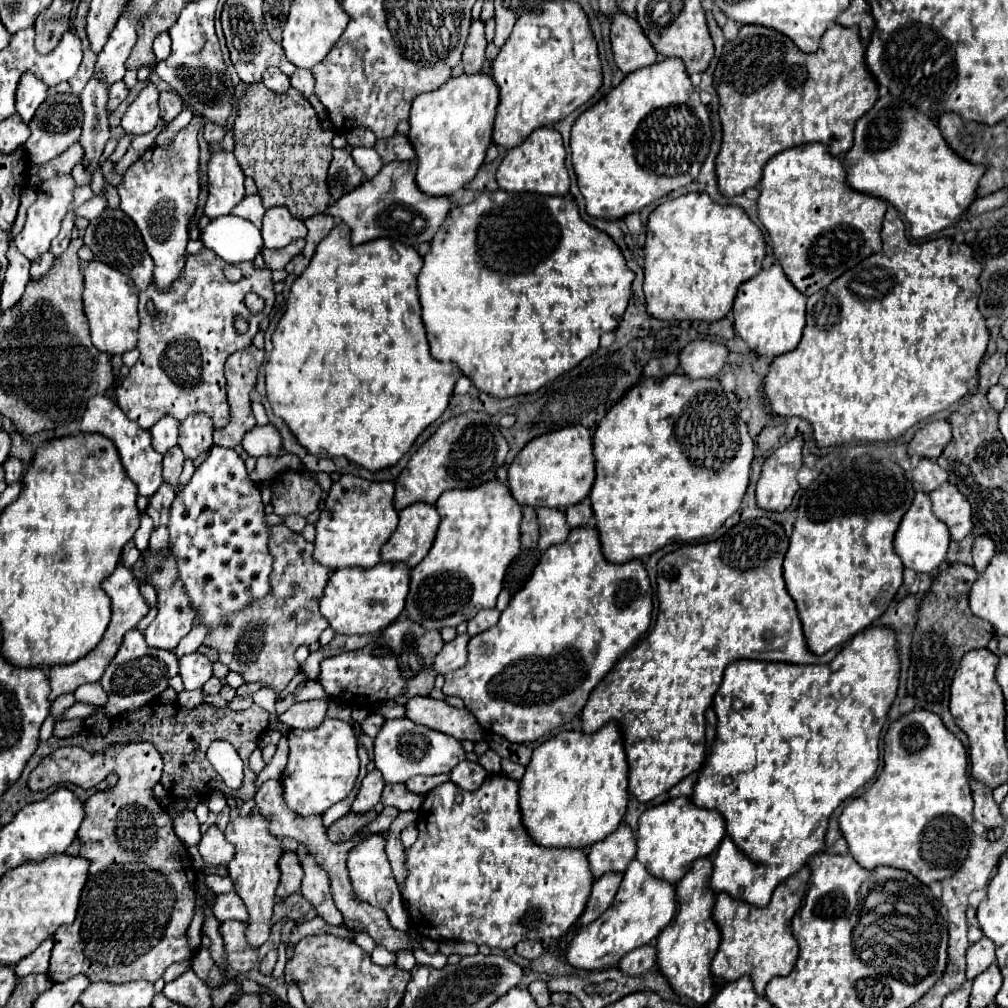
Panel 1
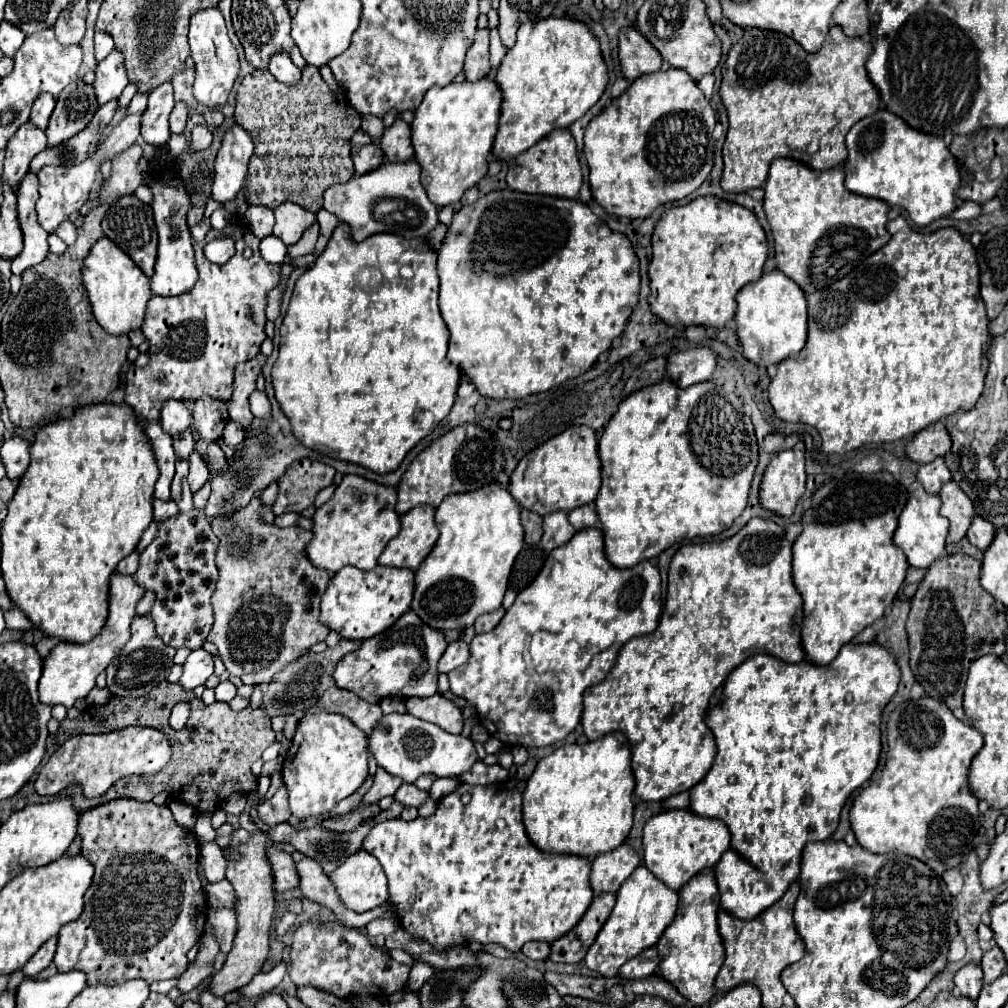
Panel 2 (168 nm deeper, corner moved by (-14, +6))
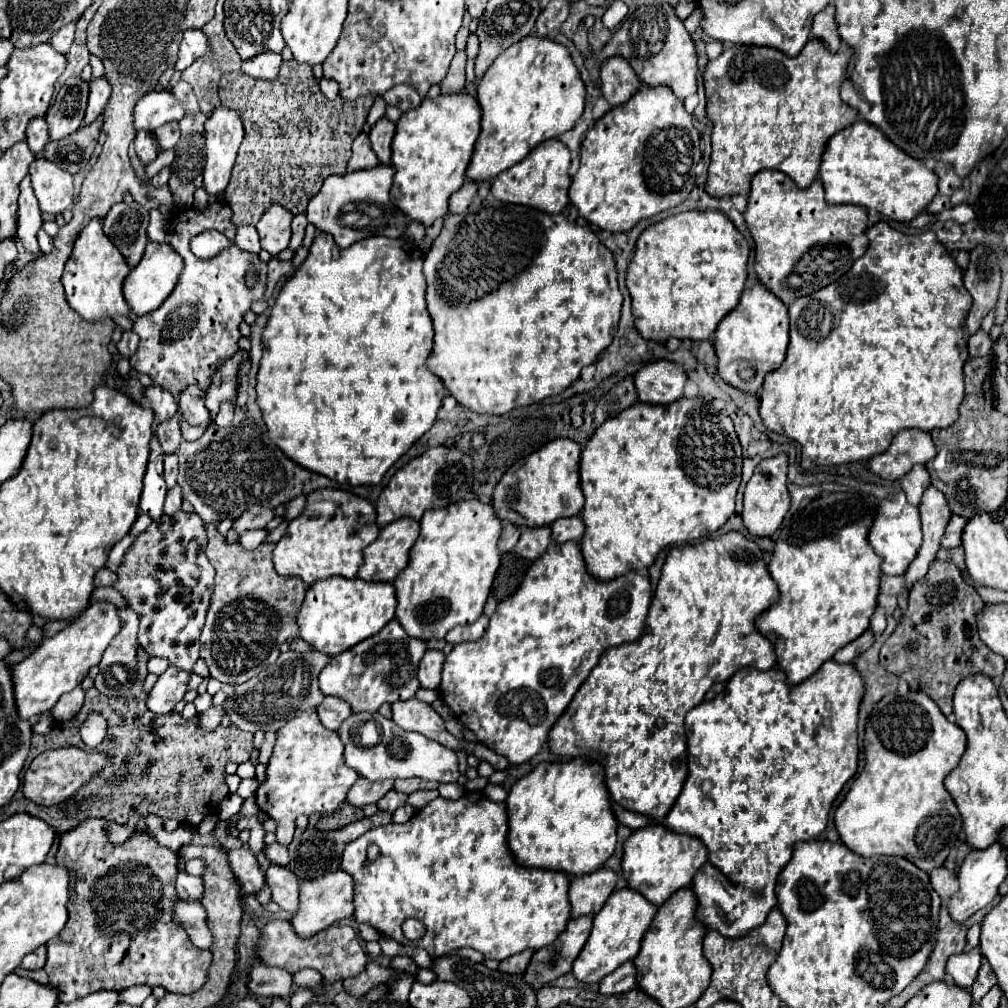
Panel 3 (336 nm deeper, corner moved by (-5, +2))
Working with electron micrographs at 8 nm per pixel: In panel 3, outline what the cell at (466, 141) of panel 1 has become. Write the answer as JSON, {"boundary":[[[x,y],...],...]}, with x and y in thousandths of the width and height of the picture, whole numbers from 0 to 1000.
{"boundary":[[[461,91],[436,93],[434,97],[420,97],[414,107],[400,111],[400,115],[394,121],[394,131],[388,145],[390,149],[388,165],[392,167],[390,185],[388,185],[390,202],[396,208],[400,208],[408,218],[420,220],[422,224],[428,224],[434,216],[443,214],[445,194],[451,188],[455,188],[461,181],[461,171],[467,161],[475,131],[477,131],[477,105],[469,95]]]}

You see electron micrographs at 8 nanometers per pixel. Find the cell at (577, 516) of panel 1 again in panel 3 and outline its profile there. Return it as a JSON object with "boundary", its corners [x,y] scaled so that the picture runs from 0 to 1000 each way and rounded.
{"boundary":[[[566,512],[566,514],[555,514],[547,520],[549,526],[549,536],[551,538],[574,538],[578,528],[580,528],[580,520],[574,512]]]}

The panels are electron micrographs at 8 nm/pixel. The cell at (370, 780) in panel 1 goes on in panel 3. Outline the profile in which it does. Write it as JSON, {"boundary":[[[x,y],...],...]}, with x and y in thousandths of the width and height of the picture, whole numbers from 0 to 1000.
{"boundary":[[[356,772],[350,782],[344,788],[344,796],[350,800],[364,800],[376,796],[386,784],[390,784],[390,774],[380,776],[368,776],[362,772]]]}

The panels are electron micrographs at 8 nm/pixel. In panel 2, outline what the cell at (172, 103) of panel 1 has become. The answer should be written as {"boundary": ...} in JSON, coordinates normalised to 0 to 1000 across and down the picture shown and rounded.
{"boundary":[[[175,101],[173,109],[169,111],[169,131],[171,133],[181,133],[185,127],[185,119],[187,119],[187,107],[181,101]]]}

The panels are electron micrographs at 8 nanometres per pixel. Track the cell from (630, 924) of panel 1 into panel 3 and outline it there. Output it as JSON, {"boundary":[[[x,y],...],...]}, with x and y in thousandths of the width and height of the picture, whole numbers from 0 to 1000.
{"boundary":[[[624,879],[610,883],[608,889],[604,889],[604,893],[600,895],[600,899],[590,907],[586,929],[568,956],[570,970],[578,976],[588,976],[588,974],[594,974],[598,968],[606,966],[618,954],[628,952],[636,940],[636,933],[644,917],[648,915],[652,903],[654,901],[650,897],[640,893],[640,889],[636,889]]]}

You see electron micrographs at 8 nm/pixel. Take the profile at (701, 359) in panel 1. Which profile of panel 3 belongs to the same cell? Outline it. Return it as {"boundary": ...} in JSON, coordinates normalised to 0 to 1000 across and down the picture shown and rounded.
{"boundary":[[[652,357],[630,371],[634,397],[642,401],[666,401],[678,393],[682,369],[676,361]]]}

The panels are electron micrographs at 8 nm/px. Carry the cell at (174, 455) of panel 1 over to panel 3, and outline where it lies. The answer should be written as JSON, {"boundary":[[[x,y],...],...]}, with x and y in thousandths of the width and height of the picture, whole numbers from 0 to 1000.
{"boundary":[[[176,413],[172,417],[166,417],[164,421],[158,421],[156,423],[156,435],[160,438],[160,444],[164,450],[174,450],[182,433],[180,433],[180,427],[178,427],[178,417]]]}

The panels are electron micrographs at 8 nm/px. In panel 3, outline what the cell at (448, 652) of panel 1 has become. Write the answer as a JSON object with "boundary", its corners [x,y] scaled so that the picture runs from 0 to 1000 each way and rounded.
{"boundary":[[[424,645],[416,659],[416,677],[418,683],[434,683],[438,679],[441,649],[436,645]]]}

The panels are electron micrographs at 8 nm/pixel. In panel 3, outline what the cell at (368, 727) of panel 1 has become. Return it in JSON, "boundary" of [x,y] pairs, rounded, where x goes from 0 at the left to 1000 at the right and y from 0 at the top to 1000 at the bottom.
{"boundary":[[[322,690],[322,694],[316,698],[314,706],[316,706],[318,718],[326,724],[336,724],[336,720],[350,708],[348,700],[334,690]]]}

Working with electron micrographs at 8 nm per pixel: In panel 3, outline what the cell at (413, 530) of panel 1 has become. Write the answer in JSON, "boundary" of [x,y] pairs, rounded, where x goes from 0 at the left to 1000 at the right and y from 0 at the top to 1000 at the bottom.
{"boundary":[[[402,512],[378,524],[376,536],[362,544],[362,560],[354,569],[360,575],[390,577],[404,562],[406,548],[416,534],[416,518]]]}

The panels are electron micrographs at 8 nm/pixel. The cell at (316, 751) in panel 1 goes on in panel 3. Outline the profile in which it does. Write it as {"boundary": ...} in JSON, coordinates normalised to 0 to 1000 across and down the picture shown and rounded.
{"boundary":[[[309,702],[295,708],[275,724],[271,750],[265,758],[265,774],[255,784],[255,798],[267,812],[275,813],[275,835],[287,837],[297,808],[330,806],[342,796],[342,790],[354,772],[356,768],[340,756],[336,728],[318,720],[314,704]]]}

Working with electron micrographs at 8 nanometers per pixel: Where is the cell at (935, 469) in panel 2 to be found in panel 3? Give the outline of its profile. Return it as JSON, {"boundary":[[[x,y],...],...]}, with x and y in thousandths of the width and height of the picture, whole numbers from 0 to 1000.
{"boundary":[[[906,462],[896,474],[894,474],[894,484],[900,490],[900,496],[904,500],[912,500],[918,484],[924,482],[924,470],[918,462]]]}

